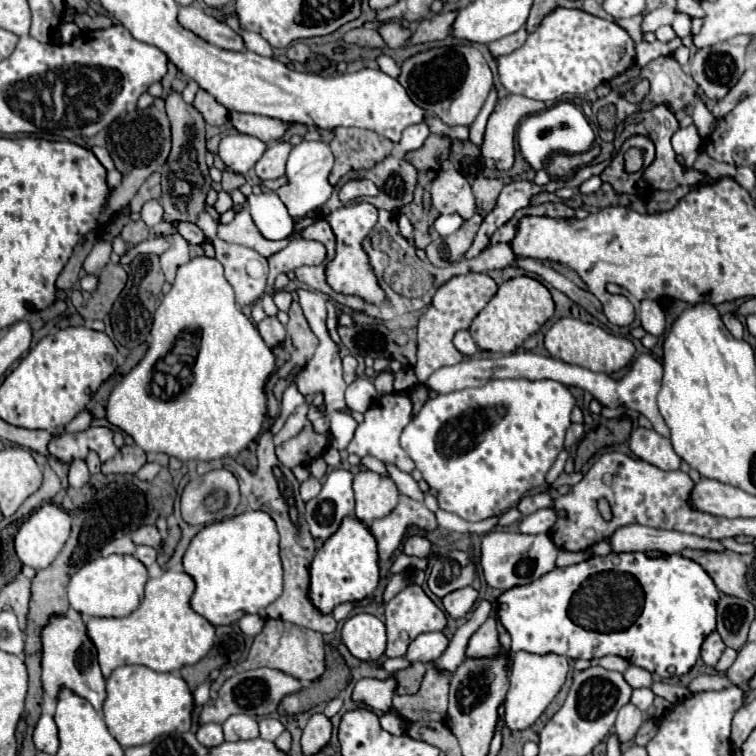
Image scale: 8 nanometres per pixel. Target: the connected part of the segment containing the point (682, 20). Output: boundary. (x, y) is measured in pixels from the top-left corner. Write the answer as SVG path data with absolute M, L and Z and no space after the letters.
M684 13L677 14L672 25L676 35L681 39L691 33L691 26L692 19Z

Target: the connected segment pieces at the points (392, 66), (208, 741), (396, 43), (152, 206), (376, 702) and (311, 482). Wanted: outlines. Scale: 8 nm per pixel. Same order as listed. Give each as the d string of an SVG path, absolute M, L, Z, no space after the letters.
M379 56L379 58L377 58L377 64L379 64L379 68L381 68L385 74L389 74L389 76L393 76L393 78L399 76L399 66L397 66L389 56Z
M203 724L197 730L197 740L203 746L219 746L223 742L223 728L221 724Z
M387 22L387 24L381 24L377 28L377 32L381 34L381 38L385 40L385 44L389 48L401 48L405 44L405 40L411 36L409 28L401 26L399 22Z
M149 200L149 202L143 204L143 208L141 208L139 214L141 214L141 220L151 228L151 226L155 226L155 224L161 222L163 208L161 208L159 200Z
M393 674L387 676L385 680L363 678L355 684L351 700L363 704L365 708L371 708L373 712L389 712L395 690L397 690L397 680Z
M307 478L305 482L301 482L301 498L305 500L305 502L309 502L311 498L315 498L317 494L321 492L321 482L317 480L317 478Z

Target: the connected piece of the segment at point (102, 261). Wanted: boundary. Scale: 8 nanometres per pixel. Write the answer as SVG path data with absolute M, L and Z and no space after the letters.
M99 240L95 246L93 246L93 252L87 256L83 268L87 274L93 274L97 270L101 270L103 266L109 264L109 256L111 256L111 242Z

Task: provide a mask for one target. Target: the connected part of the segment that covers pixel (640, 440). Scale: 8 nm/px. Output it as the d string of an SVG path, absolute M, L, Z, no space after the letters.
M645 428L633 430L629 438L629 448L637 458L661 470L679 470L681 466L681 458L673 450L671 442L659 436L655 430L645 430Z

